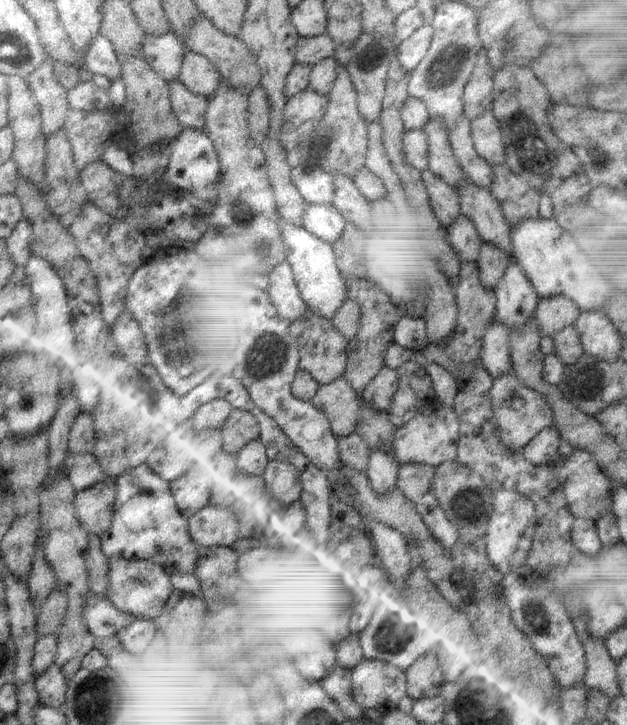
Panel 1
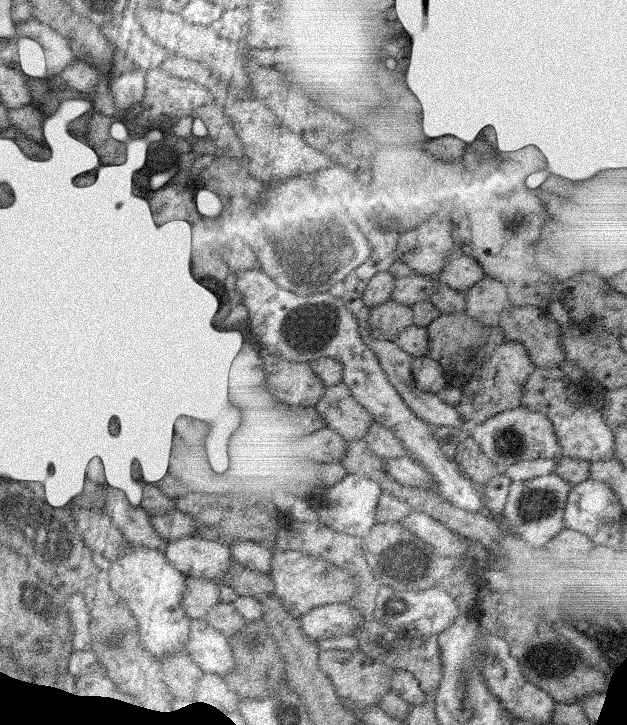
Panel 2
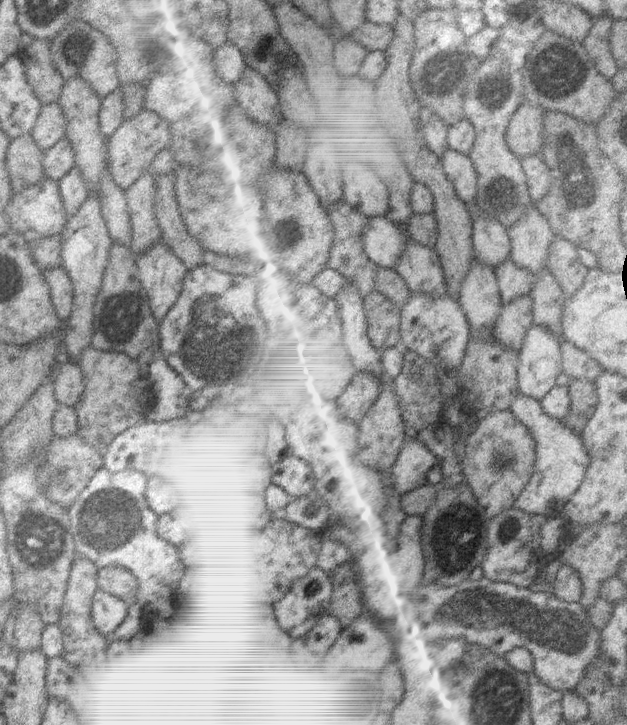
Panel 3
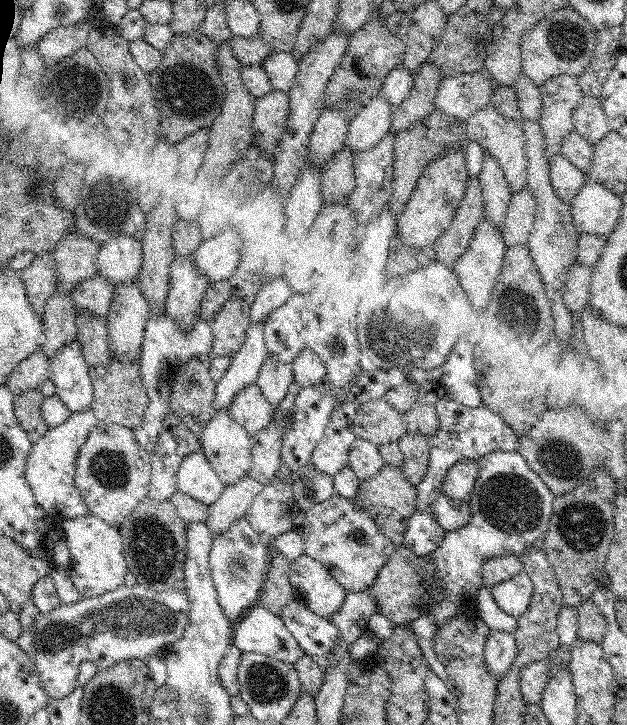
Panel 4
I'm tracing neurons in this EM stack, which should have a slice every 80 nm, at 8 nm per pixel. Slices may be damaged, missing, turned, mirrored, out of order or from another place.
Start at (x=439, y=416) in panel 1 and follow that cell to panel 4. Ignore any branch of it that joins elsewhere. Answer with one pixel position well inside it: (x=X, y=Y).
(x=195, y=478)

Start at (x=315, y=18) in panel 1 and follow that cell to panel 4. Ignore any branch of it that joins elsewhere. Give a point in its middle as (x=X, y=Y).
(x=241, y=18)

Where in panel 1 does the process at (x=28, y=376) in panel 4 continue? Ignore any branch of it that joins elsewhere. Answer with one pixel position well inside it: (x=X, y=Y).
(x=552, y=314)

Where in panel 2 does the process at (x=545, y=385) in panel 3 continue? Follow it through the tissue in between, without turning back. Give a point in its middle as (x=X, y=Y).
(x=194, y=557)

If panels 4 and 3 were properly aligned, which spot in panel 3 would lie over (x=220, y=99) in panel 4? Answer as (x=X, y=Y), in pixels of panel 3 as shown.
(x=411, y=83)

